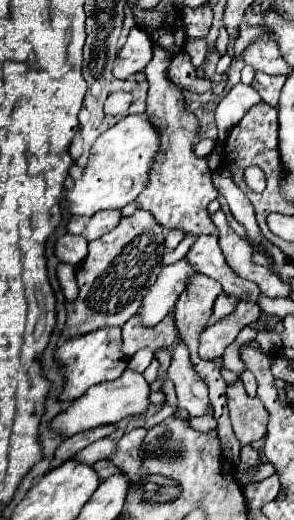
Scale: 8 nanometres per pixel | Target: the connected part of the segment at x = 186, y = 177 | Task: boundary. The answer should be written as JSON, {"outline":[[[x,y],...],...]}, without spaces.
{"outline":[[[153,46],[153,60],[145,68],[149,82],[147,114],[153,122],[157,122],[157,126],[161,126],[161,154],[157,154],[157,162],[153,162],[153,178],[149,186],[137,196],[135,202],[139,208],[149,210],[157,222],[167,228],[183,228],[193,234],[217,234],[217,228],[207,214],[207,204],[217,198],[217,190],[211,182],[209,155],[199,158],[193,152],[193,138],[197,136],[201,124],[185,106],[183,90],[169,78],[167,70],[171,60],[173,58],[161,46]]]}

